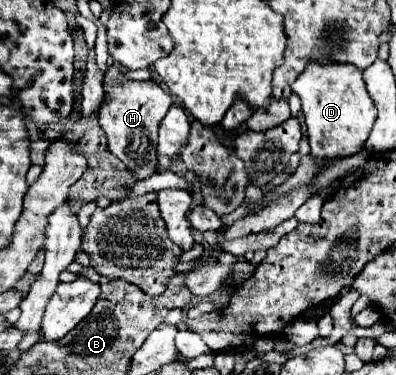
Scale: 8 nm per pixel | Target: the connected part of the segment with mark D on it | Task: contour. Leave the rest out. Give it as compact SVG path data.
M309 62L305 72L291 84L291 90L301 98L301 108L307 120L307 140L315 160L333 162L335 158L353 156L365 148L369 130L377 120L377 108L365 90L359 68L349 64L323 66Z

